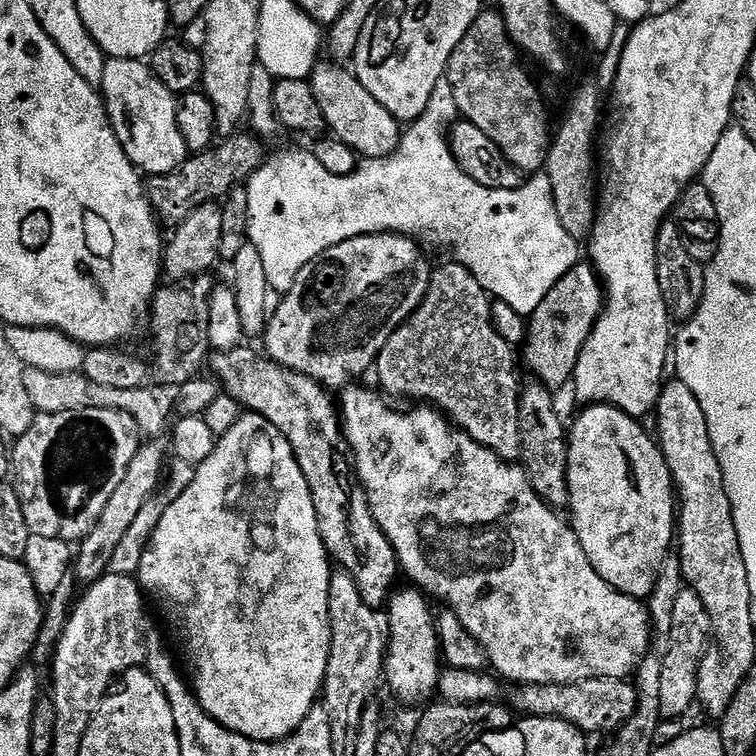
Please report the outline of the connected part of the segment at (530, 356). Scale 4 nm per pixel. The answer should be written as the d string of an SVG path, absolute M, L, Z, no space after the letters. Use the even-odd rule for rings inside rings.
M578 263L556 283L528 320L522 360L532 369L535 379L551 390L557 390L567 382L569 385L575 375L581 350L600 320L605 303L602 282L591 263Z

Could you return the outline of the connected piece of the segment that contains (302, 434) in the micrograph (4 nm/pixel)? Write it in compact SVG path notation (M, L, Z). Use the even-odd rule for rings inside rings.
M246 347L215 351L208 360L208 368L213 372L211 375L241 407L266 417L290 442L299 469L312 487L314 506L320 519L320 533L329 557L353 576L359 594L369 606L375 610L383 609L393 595L396 575L399 577L402 569L395 550L387 542L372 544L363 552L359 540L354 536L359 505L347 499L345 480L338 475L339 453L334 453L334 448L336 436L342 432L342 422L333 397L332 400L330 398L331 393L316 380L290 371L266 356L260 357Z

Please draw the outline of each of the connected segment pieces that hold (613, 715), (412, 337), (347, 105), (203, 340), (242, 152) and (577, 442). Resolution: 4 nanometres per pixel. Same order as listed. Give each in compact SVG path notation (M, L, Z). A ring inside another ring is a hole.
M594 678L573 684L525 684L511 690L513 692L506 700L517 713L525 717L561 720L574 725L585 734L615 734L636 709L636 686L627 679Z
M458 262L451 263L452 264L444 264L441 268L439 265L439 267L433 271L432 281L428 287L428 293L424 295L424 301L421 302L420 307L412 313L410 319L388 339L386 346L380 352L379 358L376 359L374 373L376 372L377 378L380 379L381 386L379 385L379 387L383 389L389 397L401 396L404 400L412 400L408 402L423 402L425 405L443 412L459 431L466 433L470 438L474 438L474 442L486 446L494 454L498 454L501 460L509 462L519 461L521 459L519 406L522 381L520 382L519 378L516 377L516 360L518 364L517 353L516 356L512 353L515 352L513 345L508 344L505 338L502 338L502 334L496 329L496 324L492 320L493 301L490 299L487 290L480 285L478 278L476 278L466 266L462 266Z
M318 63L310 77L314 98L318 98L318 106L322 106L327 131L332 131L346 147L361 152L361 157L382 160L391 156L402 139L401 121L395 120L386 106L382 106L382 102L378 102L378 98L374 98L366 86L362 86L355 74L344 69L347 67L328 64Z
M208 274L195 276L185 281L183 286L174 287L176 289L170 300L159 297L153 301L150 317L152 316L154 336L160 346L160 354L153 366L128 352L120 351L120 348L98 346L85 353L82 374L98 386L107 386L110 389L155 389L158 386L179 388L186 382L197 379L212 348L209 340L210 299L216 289L216 282L211 278ZM179 344L181 352L186 356L178 356Z
M231 135L224 144L218 144L215 150L191 155L176 171L151 179L150 184L154 188L151 184L149 200L153 211L165 225L180 225L198 207L227 197L232 189L247 183L249 177L260 169L268 153L252 137L240 135Z
M594 404L585 407L584 412L577 418L574 426L571 425L568 434L568 484L571 526L576 531L578 542L582 542L582 550L586 550L586 558L590 558L590 566L598 570L598 574L610 587L627 596L647 598L651 596L654 586L660 577L660 571L664 569L665 560L669 559L668 547L673 547L674 533L678 528L678 500L674 495L674 481L672 471L669 470L661 452L659 443L648 437L648 432L643 428L641 421L634 416L627 416L622 410L613 408L610 404Z

